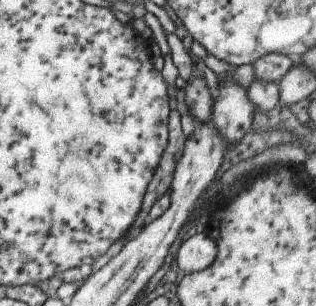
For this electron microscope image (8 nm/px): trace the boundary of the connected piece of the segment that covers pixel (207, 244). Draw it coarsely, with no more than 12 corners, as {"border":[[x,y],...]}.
{"border":[[196,233],[177,251],[184,274],[209,268],[218,253],[207,234]]}

